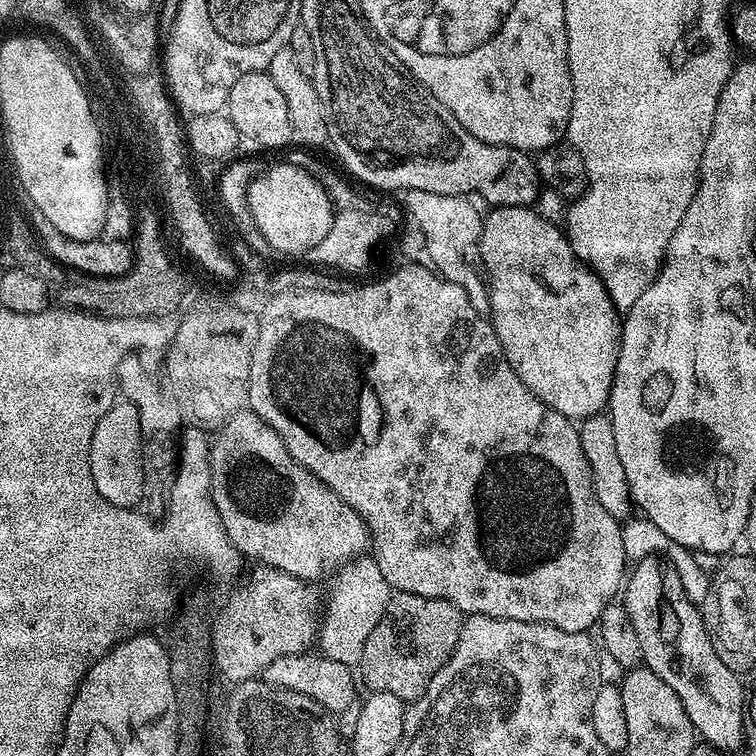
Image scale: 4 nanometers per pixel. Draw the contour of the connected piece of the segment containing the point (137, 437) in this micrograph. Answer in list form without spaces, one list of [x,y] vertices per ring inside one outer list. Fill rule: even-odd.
[[[117,402],[103,415],[102,421],[98,422],[94,437],[91,439],[90,468],[94,484],[98,492],[111,505],[119,508],[133,509],[137,507],[136,504],[145,500],[146,493],[152,486],[152,470],[159,469],[159,464],[162,462],[160,456],[165,452],[165,449],[158,443],[154,442],[150,446],[149,442],[144,440],[146,433],[140,426],[134,427],[133,430],[135,422],[133,407]],[[110,430],[116,434],[122,430],[122,436],[114,436],[114,444],[110,444]]]

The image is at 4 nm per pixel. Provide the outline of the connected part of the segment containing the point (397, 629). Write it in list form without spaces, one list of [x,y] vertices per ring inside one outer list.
[[[396,592],[389,599],[388,610],[378,622],[378,626],[370,630],[366,646],[362,646],[358,675],[364,680],[365,689],[394,694],[394,698],[405,702],[424,696],[434,674],[442,670],[454,646],[458,646],[465,619],[465,613],[445,600]]]

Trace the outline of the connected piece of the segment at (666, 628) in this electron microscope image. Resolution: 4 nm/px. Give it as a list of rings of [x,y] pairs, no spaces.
[[[649,558],[637,568],[636,579],[627,581],[622,603],[642,638],[644,664],[682,698],[682,706],[686,706],[686,714],[690,714],[690,722],[705,745],[728,752],[743,749],[746,744],[746,687],[740,681],[743,679],[718,658],[713,633],[709,625],[708,628],[704,625],[701,609],[687,596],[673,564],[664,558]]]

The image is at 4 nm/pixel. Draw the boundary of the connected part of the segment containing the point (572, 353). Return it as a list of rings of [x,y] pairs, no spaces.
[[[493,207],[488,215],[483,217],[478,228],[478,260],[484,263],[486,271],[492,275],[490,280],[490,319],[495,327],[498,338],[504,347],[508,361],[512,363],[513,370],[522,378],[525,386],[534,393],[546,406],[558,410],[573,422],[585,420],[587,416],[599,416],[609,407],[612,399],[612,383],[616,377],[616,363],[620,357],[620,334],[622,331],[622,316],[613,304],[606,286],[600,281],[600,275],[593,272],[584,261],[574,254],[571,242],[567,235],[560,232],[544,216],[536,213],[535,207],[526,208],[501,208]]]

